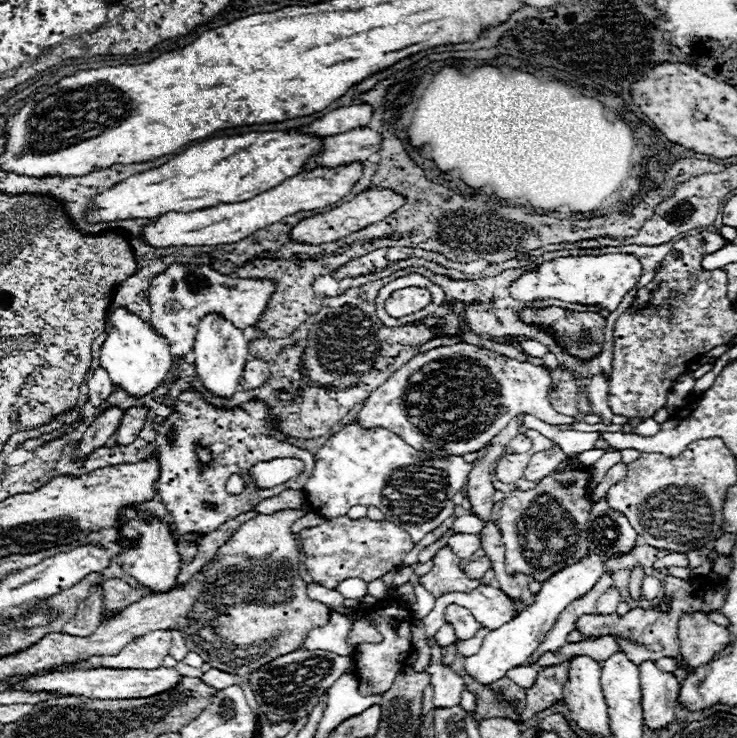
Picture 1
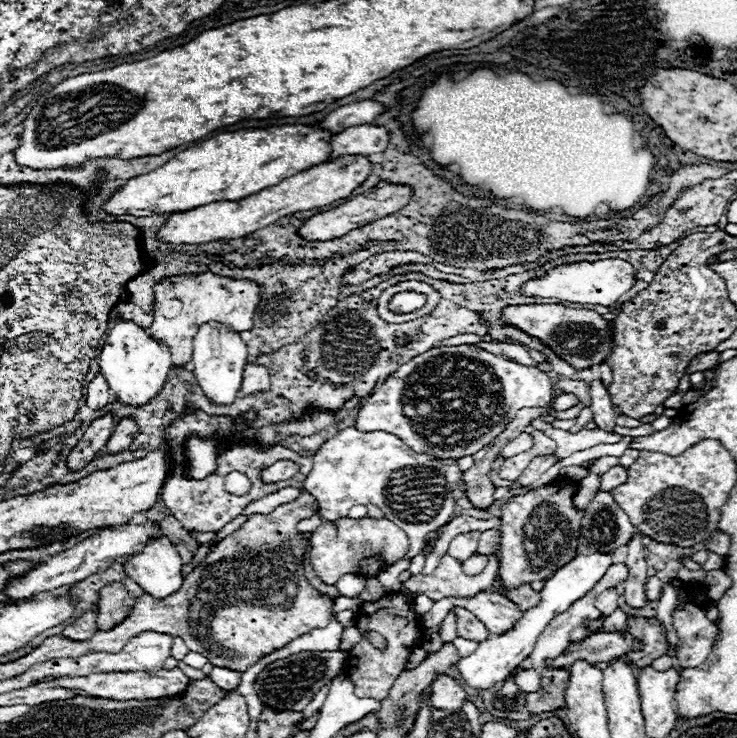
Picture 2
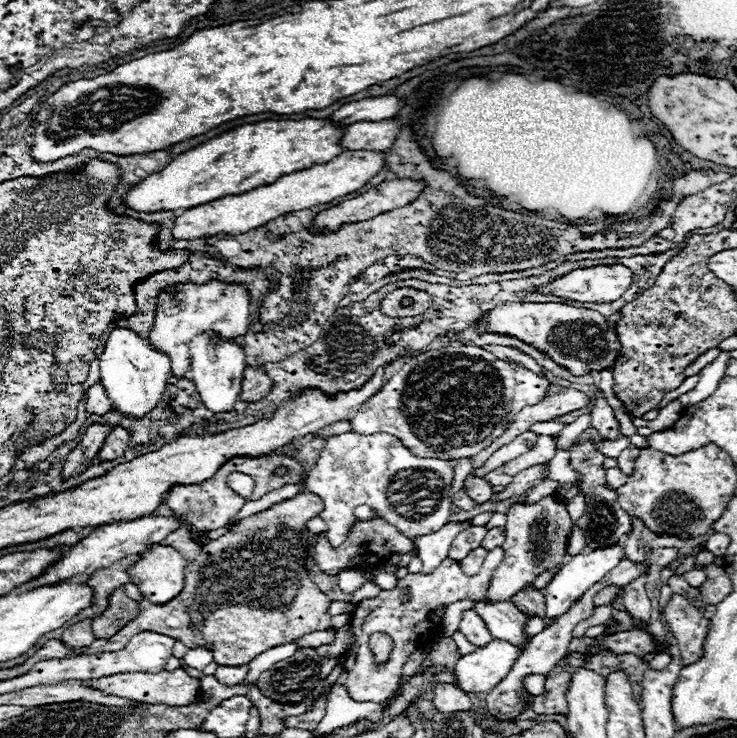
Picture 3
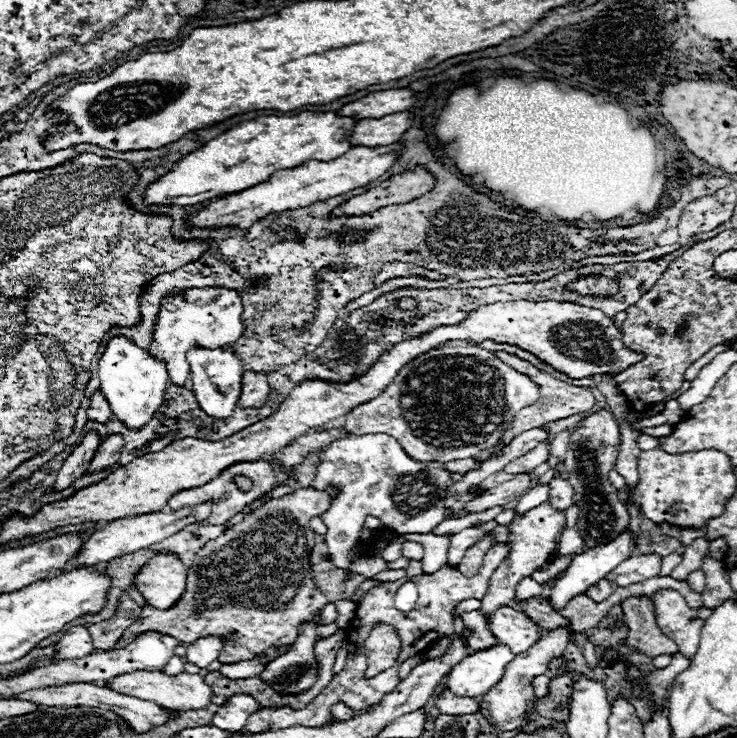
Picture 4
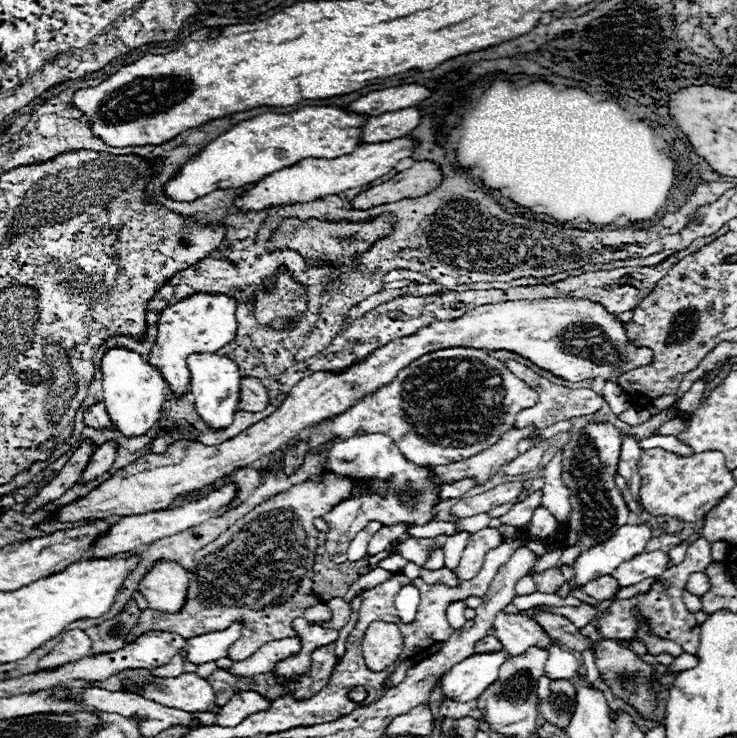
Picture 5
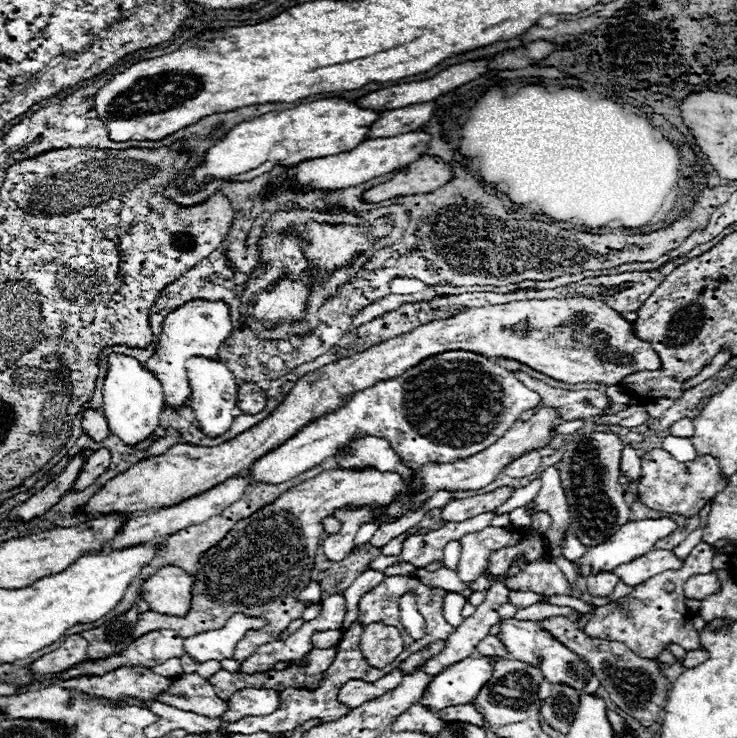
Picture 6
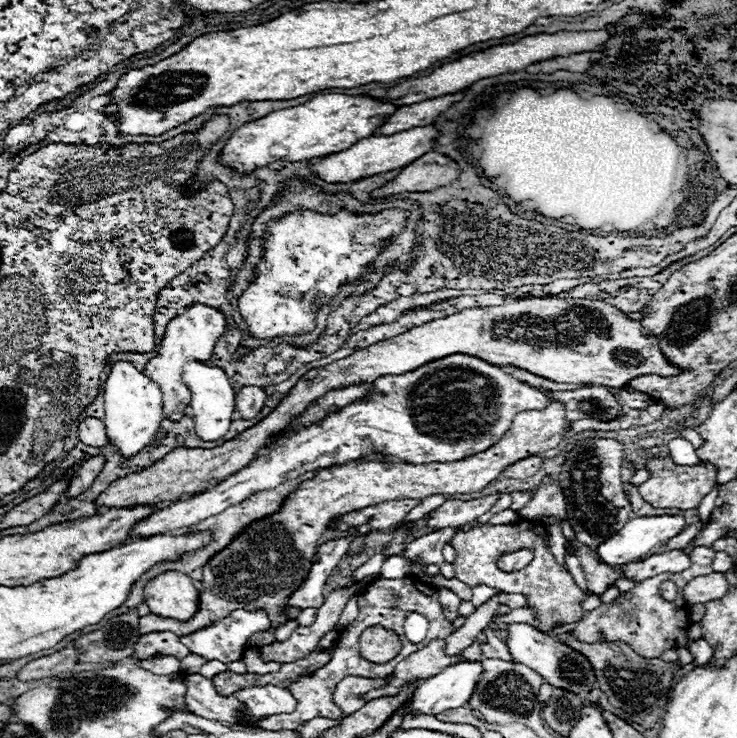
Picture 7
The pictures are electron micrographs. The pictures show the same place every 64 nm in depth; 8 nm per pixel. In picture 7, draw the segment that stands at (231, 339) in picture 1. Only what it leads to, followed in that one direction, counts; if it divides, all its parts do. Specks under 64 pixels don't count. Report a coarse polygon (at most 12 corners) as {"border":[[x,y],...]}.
{"border":[[188,362],[190,414],[202,440],[232,422],[234,388],[208,364]]}

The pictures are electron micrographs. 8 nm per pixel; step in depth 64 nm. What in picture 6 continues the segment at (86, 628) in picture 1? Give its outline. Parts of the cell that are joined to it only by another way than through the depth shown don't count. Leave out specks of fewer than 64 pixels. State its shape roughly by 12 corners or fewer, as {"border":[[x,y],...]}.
{"border":[[78,634],[30,666],[40,676],[62,674],[82,662],[88,644]]}

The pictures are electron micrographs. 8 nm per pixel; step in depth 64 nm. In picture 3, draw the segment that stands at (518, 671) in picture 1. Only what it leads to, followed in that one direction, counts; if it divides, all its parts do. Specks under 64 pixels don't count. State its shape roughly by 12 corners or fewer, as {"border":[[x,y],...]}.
{"border":[[528,676],[524,686],[532,696],[544,692],[546,676]]}

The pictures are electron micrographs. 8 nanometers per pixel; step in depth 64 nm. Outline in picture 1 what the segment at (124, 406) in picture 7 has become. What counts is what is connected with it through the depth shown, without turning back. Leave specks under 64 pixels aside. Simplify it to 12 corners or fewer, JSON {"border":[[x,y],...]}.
{"border":[[126,308],[100,366],[128,396],[154,392],[172,366],[168,342]]}

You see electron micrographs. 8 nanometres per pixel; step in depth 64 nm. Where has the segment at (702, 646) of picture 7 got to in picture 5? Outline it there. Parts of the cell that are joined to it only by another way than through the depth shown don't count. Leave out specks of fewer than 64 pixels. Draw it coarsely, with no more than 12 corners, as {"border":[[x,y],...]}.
{"border":[[688,654],[674,658],[672,672],[690,670],[698,664],[696,654]]}

